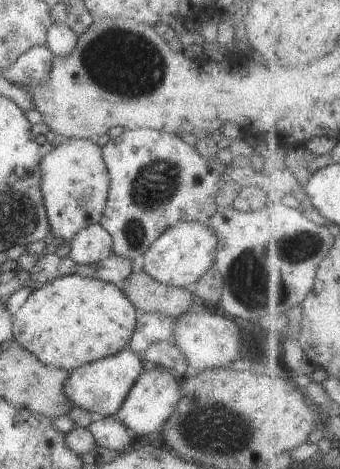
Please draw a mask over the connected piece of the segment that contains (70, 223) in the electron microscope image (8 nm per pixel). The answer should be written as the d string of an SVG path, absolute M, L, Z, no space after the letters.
M66 138L58 140L40 160L40 188L50 231L66 241L80 230L99 224L105 209L110 175L102 154L102 147L93 139Z

